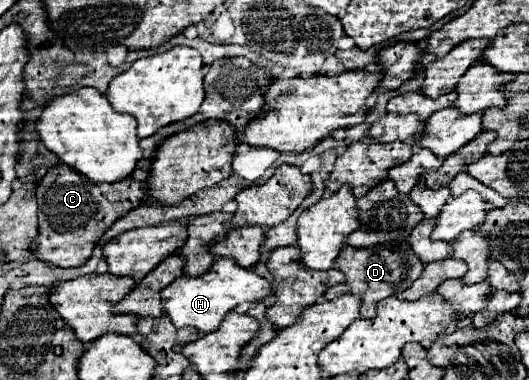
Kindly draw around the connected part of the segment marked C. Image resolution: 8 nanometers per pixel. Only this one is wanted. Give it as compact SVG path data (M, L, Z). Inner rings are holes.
M204 114L202 118L196 116L196 118L188 118L184 120L182 124L170 124L170 126L164 126L156 136L150 136L150 138L144 138L140 140L140 146L144 150L144 158L138 162L134 174L122 182L114 182L114 184L96 184L92 180L88 180L86 176L82 176L80 172L76 170L70 170L70 166L66 164L60 164L58 168L54 168L54 172L46 174L40 182L40 188L38 188L38 206L40 206L40 214L38 214L38 220L40 220L40 234L38 238L34 240L34 244L38 246L34 250L34 254L48 262L48 264L54 264L54 266L60 266L60 268L74 268L74 266L82 266L90 256L92 256L92 250L94 246L98 244L98 240L102 238L102 234L118 220L122 218L124 214L128 214L130 210L138 208L144 200L146 190L148 188L140 188L140 184L146 182L148 178L148 168L152 164L152 158L156 156L156 150L160 148L162 140L166 140L168 136L180 132L180 130L186 130L198 122L204 122ZM52 220L62 220L66 222L68 230L66 232L58 232L52 224Z

